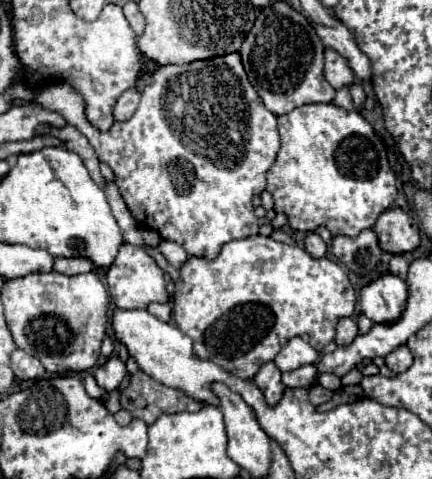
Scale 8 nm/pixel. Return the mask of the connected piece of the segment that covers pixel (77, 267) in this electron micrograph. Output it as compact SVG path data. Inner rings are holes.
M56 258L56 262L54 262L54 270L62 272L62 274L68 274L68 276L92 272L94 268L96 266L88 258Z

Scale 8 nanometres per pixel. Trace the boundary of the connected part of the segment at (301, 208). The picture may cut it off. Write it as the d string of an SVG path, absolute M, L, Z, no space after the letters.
M334 104L300 106L290 114L278 116L278 134L282 138L282 148L268 170L266 190L274 196L274 212L286 214L292 230L314 232L326 226L332 236L358 236L362 230L374 228L378 216L392 208L398 196L396 176L390 170L386 146L360 112L348 112Z

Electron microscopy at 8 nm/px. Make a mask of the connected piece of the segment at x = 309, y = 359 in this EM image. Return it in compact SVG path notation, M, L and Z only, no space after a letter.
M292 338L280 350L280 354L274 358L274 364L282 372L292 372L292 370L296 370L300 366L316 364L316 362L318 362L318 352L312 350L312 346L308 346L308 342L304 342L302 338Z

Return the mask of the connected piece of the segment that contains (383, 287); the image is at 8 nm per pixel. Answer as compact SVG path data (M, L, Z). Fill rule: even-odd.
M386 274L362 288L360 308L374 324L394 324L402 318L408 296L408 284L394 274Z

